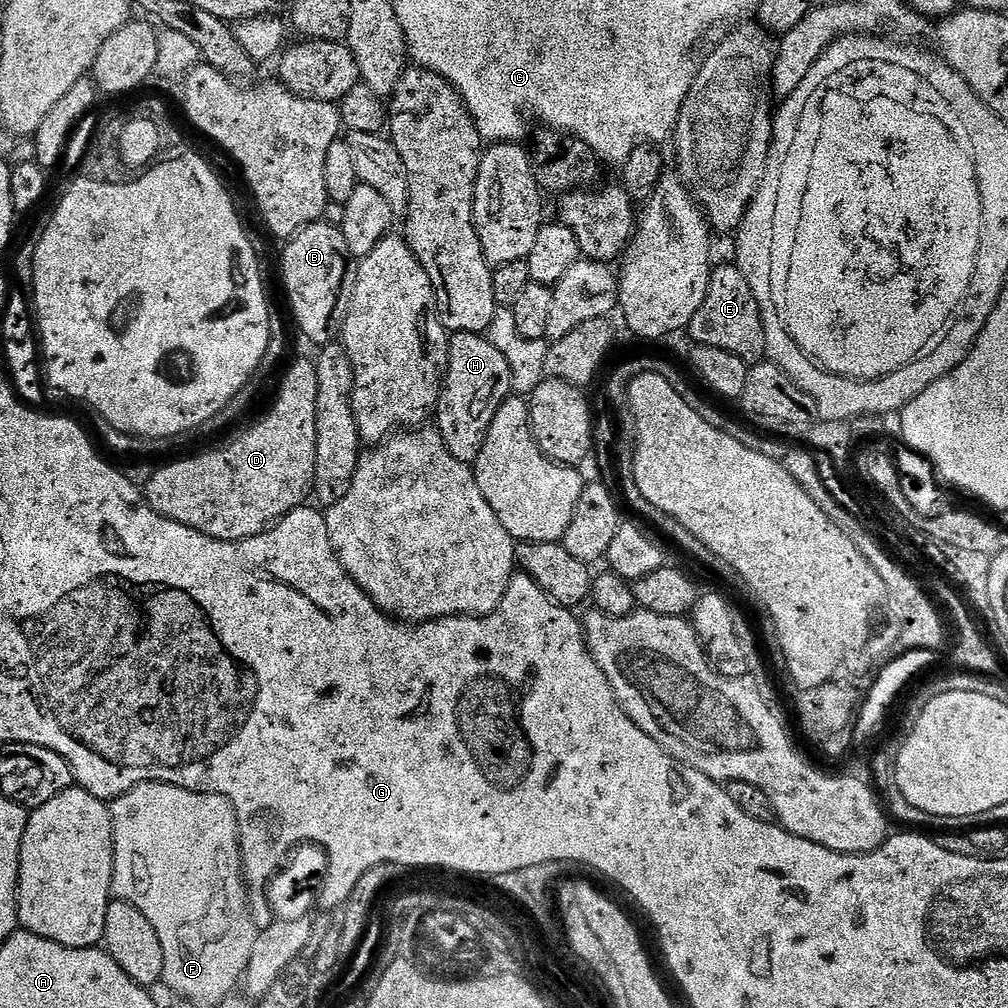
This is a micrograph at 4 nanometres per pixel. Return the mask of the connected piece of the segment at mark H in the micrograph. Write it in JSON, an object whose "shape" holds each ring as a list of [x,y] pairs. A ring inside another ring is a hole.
{"shape":[[[457,332],[449,339],[448,342],[448,375],[444,377],[444,391],[440,394],[440,402],[438,405],[438,411],[435,413],[434,420],[438,425],[438,431],[440,437],[446,442],[446,446],[450,450],[450,454],[454,454],[454,458],[458,458],[458,462],[472,466],[475,465],[478,454],[482,450],[482,446],[485,444],[484,439],[488,433],[488,427],[490,422],[494,422],[494,414],[498,414],[498,410],[502,406],[502,402],[508,399],[510,393],[513,391],[511,380],[511,368],[507,364],[506,358],[501,354],[498,349],[495,348],[489,341],[487,335],[477,334],[475,332]]]}

